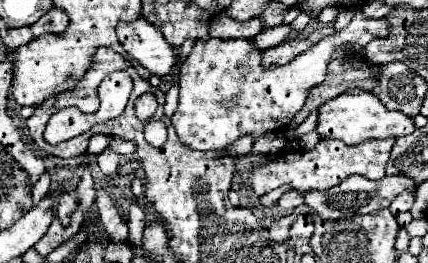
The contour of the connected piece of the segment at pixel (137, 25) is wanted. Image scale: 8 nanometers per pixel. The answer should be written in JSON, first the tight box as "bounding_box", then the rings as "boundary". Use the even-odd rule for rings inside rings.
{"bounding_box":[117,18,177,76],"boundary":[[[145,18],[117,24],[117,38],[125,52],[135,58],[151,74],[167,76],[173,72],[177,52],[165,42],[159,28]]]}

